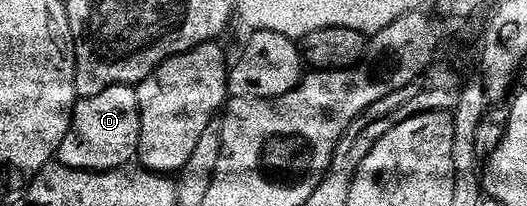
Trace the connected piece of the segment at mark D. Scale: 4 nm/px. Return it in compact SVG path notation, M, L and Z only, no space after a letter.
M110 86L93 96L79 98L71 110L71 123L59 145L57 160L78 170L112 170L126 166L136 157L139 149L139 105L135 86Z

